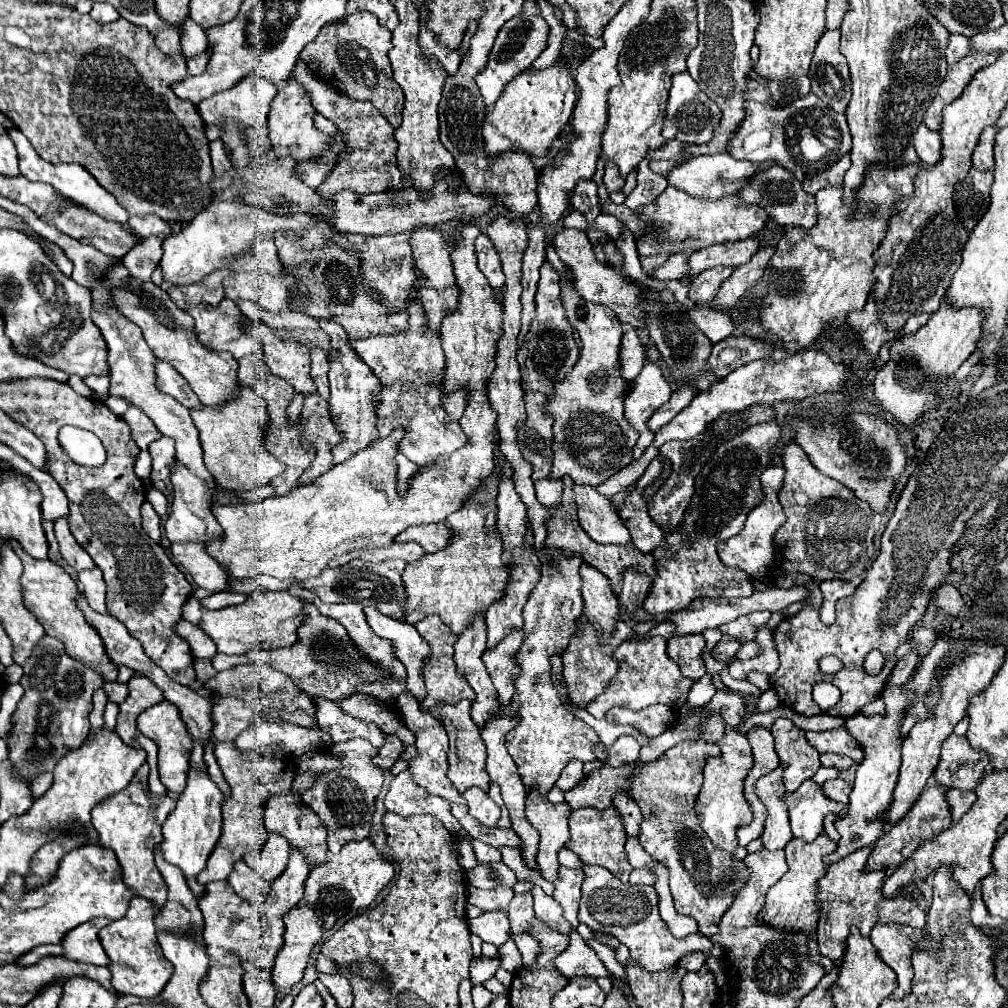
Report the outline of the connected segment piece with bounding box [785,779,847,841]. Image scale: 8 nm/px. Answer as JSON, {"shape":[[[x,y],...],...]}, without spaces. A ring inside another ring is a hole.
{"shape":[[[813,779],[799,785],[797,791],[787,793],[785,801],[789,805],[789,821],[793,835],[803,841],[813,841],[823,831],[823,819],[833,813],[847,817],[847,805],[835,803],[823,795],[823,787]]]}

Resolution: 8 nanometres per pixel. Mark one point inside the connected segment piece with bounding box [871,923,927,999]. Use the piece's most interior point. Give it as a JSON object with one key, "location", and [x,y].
{"location":[895,943]}

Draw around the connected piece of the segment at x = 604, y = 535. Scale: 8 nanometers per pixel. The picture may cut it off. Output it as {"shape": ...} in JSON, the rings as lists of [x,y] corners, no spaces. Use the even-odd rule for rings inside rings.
{"shape":[[[575,485],[573,491],[581,527],[593,541],[603,545],[631,545],[631,535],[607,497],[587,485]]]}

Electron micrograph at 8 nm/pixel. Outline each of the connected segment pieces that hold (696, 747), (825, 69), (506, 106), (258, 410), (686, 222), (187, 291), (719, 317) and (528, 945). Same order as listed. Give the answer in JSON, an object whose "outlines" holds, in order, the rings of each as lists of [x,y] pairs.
{"outlines":[[[[697,739],[677,743],[659,761],[639,767],[633,773],[633,783],[631,783],[631,795],[643,813],[639,843],[651,857],[667,865],[675,909],[679,913],[691,915],[699,923],[699,933],[705,937],[711,937],[715,935],[715,931],[719,931],[719,919],[723,917],[727,907],[731,907],[735,895],[739,893],[739,889],[745,885],[749,877],[749,871],[743,861],[733,861],[731,853],[713,847],[711,839],[707,839],[705,831],[699,827],[699,817],[695,815],[695,795],[699,795],[699,787],[703,785],[703,765],[705,759],[713,755],[715,757],[719,755],[719,747],[713,743],[705,743]]],[[[825,31],[819,39],[809,69],[811,91],[837,113],[845,113],[851,99],[851,77],[839,53],[839,31]]],[[[559,57],[553,67],[547,69],[527,69],[519,73],[507,91],[497,99],[497,103],[487,111],[483,139],[485,151],[489,155],[499,155],[507,151],[523,149],[531,157],[543,159],[549,155],[553,141],[559,137],[563,127],[571,121],[571,111],[575,107],[575,77],[567,67],[567,59]]],[[[239,385],[239,395],[219,407],[205,405],[203,409],[191,409],[191,419],[199,431],[199,441],[205,451],[205,467],[227,491],[251,491],[259,485],[267,485],[275,475],[283,473],[283,463],[267,453],[263,445],[269,415],[263,397],[259,397],[251,387]]],[[[667,187],[657,203],[645,205],[640,210],[634,210],[637,217],[644,220],[663,221],[665,229],[661,233],[642,235],[636,240],[636,249],[641,255],[655,255],[655,245],[663,245],[663,251],[669,253],[681,253],[681,251],[697,251],[709,245],[725,243],[725,241],[737,241],[747,239],[761,231],[765,223],[769,221],[767,211],[763,211],[759,205],[749,205],[741,201],[735,195],[727,195],[723,199],[695,199],[687,195],[685,191],[679,191],[675,187]]],[[[221,269],[219,273],[213,271],[207,279],[199,281],[199,283],[191,283],[187,287],[179,287],[183,291],[183,297],[187,301],[187,305],[195,307],[195,305],[217,305],[225,295],[223,295],[223,285],[221,281],[231,275],[227,269]]],[[[699,305],[695,309],[689,309],[689,315],[693,319],[693,323],[713,341],[721,341],[727,339],[735,333],[735,323],[731,319],[729,313],[711,309],[709,305]]],[[[511,933],[511,939],[515,941],[515,945],[517,945],[517,949],[519,949],[519,953],[521,953],[521,957],[523,957],[523,965],[533,965],[535,961],[535,953],[539,951],[539,943],[533,939],[533,937],[529,937],[527,933],[523,935],[523,933],[519,933],[519,935],[513,935]]]]}

